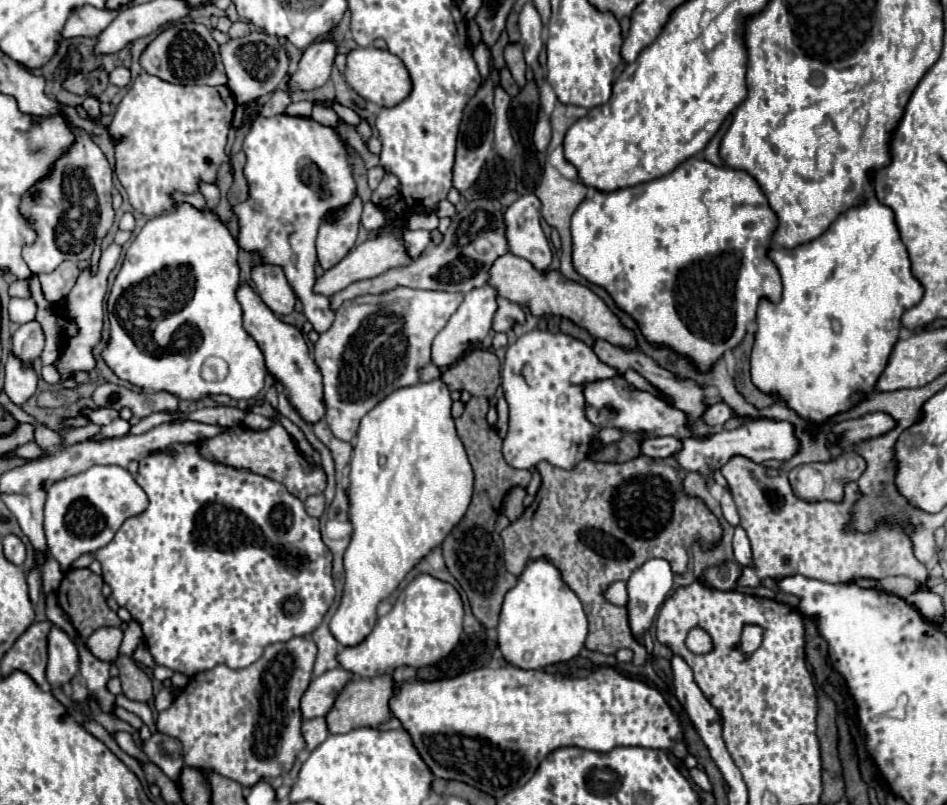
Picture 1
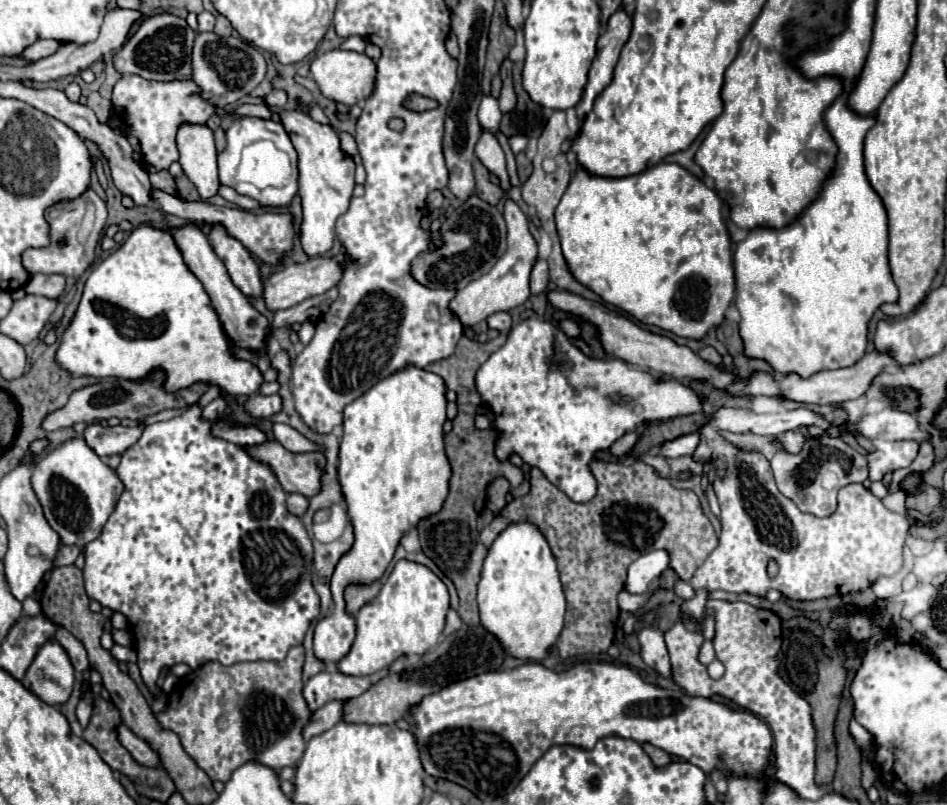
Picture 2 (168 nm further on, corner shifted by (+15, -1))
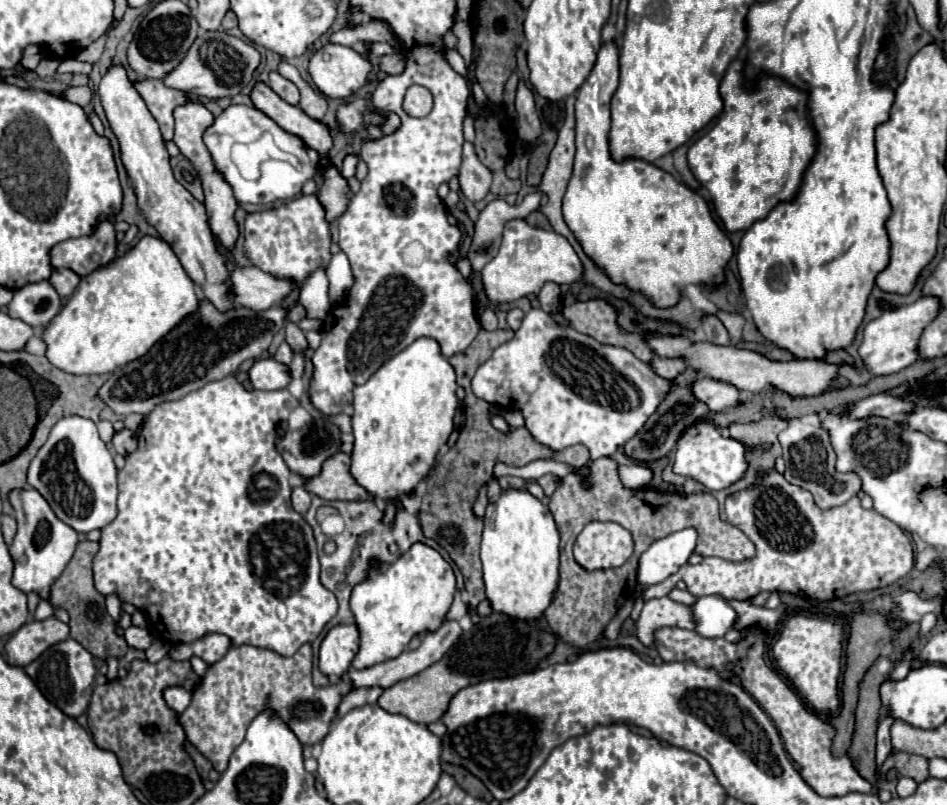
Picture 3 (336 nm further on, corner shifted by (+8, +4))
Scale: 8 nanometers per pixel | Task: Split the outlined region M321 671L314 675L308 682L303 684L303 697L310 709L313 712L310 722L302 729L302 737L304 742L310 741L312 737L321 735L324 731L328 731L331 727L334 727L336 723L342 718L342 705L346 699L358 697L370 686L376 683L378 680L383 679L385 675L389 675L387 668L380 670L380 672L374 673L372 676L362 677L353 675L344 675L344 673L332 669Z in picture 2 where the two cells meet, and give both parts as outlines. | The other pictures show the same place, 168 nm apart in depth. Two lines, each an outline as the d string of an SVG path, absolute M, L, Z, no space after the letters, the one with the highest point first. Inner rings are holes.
M387 668L367 677L344 675L336 669L332 671L333 673L330 673L330 669L321 671L303 684L303 697L310 711L315 712L330 701L343 702L358 697L372 684L389 675Z
M339 700L330 701L313 712L310 722L302 729L304 742L310 741L312 737L321 735L339 723L342 718L342 705L343 702Z

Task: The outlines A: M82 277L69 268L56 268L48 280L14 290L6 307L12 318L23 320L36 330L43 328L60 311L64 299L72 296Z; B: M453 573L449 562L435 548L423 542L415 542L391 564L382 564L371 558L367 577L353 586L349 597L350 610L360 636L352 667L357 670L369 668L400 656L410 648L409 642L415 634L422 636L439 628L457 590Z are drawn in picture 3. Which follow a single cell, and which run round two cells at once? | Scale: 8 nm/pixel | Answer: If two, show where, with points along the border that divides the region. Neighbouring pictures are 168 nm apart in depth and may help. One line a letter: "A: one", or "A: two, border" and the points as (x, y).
A: two, border (49, 280), (58, 294), (64, 298)
B: one

